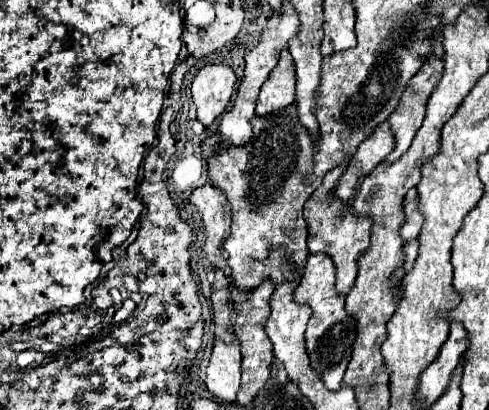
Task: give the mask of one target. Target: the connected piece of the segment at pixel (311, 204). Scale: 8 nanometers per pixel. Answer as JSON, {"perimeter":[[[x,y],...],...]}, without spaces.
{"perimeter":[[[348,160],[334,168],[332,172],[328,172],[322,180],[322,184],[314,190],[314,194],[308,198],[308,202],[304,204],[304,220],[308,224],[308,250],[310,254],[322,252],[326,256],[332,258],[334,266],[336,266],[336,292],[340,296],[348,296],[348,292],[354,286],[354,278],[356,278],[356,256],[360,256],[360,252],[364,252],[364,248],[368,248],[370,244],[370,220],[364,218],[354,218],[352,212],[344,218],[344,220],[336,220],[336,212],[344,206],[340,200],[332,200],[330,192],[336,184],[336,180],[340,178],[340,172],[344,172],[344,168],[348,166]]]}

